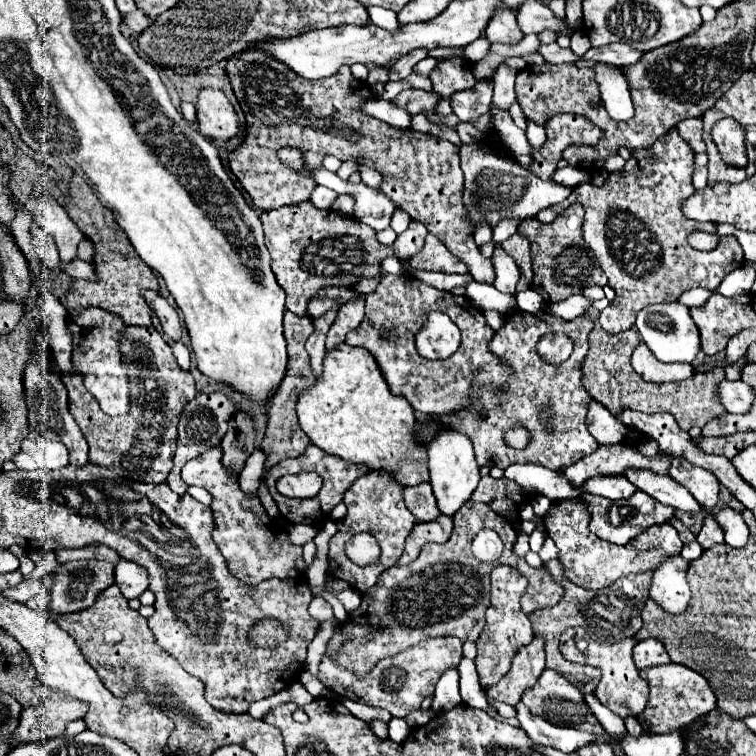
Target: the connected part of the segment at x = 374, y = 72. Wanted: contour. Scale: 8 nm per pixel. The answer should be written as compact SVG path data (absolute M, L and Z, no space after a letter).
M373 67L369 71L369 79L367 79L371 85L375 83L387 83L389 81L389 71L385 67Z

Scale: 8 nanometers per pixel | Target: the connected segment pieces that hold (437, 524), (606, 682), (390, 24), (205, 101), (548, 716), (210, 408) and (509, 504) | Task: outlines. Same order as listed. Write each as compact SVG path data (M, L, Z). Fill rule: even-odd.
M441 515L437 517L437 521L429 521L429 523L417 523L413 527L413 531L409 533L409 537L405 539L405 551L401 555L401 559L397 561L397 565L409 565L411 561L415 561L421 553L421 547L427 543L445 543L449 541L453 531L453 519L449 515Z
M573 627L573 629L567 629L563 635L561 635L561 645L565 645L565 655L567 659L579 659L579 663L587 663L591 667L599 667L603 677L601 677L601 683L597 685L595 689L595 697L607 707L611 709L615 715L619 715L621 719L633 715L633 717L639 717L639 713L643 713L645 705L647 705L647 699L649 699L649 685L647 681L639 675L639 671L635 669L635 663L633 663L633 657L631 657L631 651L635 647L635 639L623 639L615 645L599 645L591 639L589 641L589 649L587 653L581 653L577 649L577 641L579 639L587 639L587 633L585 629L581 627Z
M379 6L367 7L369 13L369 19L371 23L375 23L377 27L383 27L383 29L389 29L391 33L395 33L399 29L399 23L397 23L397 15L389 9L381 9Z
M203 89L197 101L197 125L201 135L213 141L229 141L239 133L239 119L229 99L219 89Z
M545 669L541 673L541 677L537 679L537 685L533 685L533 689L525 691L521 701L523 701L525 707L531 709L533 715L539 715L545 721L551 721L553 725L573 727L573 729L579 729L579 731L587 731L587 733L593 733L595 737L603 737L607 743L611 739L611 735L599 725L599 721L595 719L595 715L585 705L583 693L575 685L571 685L565 677L561 677L557 671L553 671L553 669ZM547 707L555 707L555 709L547 709Z
M199 393L193 401L189 401L189 405L185 405L183 413L181 413L181 421L179 421L179 439L177 439L177 451L175 451L175 457L173 457L173 469L167 477L167 483L169 487L175 491L175 493L181 493L185 495L187 493L187 483L181 479L181 467L193 459L197 453L203 453L207 449L207 445L211 445L211 431L213 429L213 443L219 443L219 433L217 433L217 427L213 425L223 425L223 435L227 431L227 421L229 417L235 413L235 405L233 401L223 395L223 393Z
M481 477L477 489L471 495L471 501L487 503L497 515L517 519L519 509L531 501L527 497L531 497L531 493L523 493L523 489L515 485L515 481L509 481L505 477Z

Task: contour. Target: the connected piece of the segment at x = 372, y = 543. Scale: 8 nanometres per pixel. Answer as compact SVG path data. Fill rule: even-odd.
M359 533L345 545L345 553L355 561L357 565L371 565L379 557L379 545L369 533Z

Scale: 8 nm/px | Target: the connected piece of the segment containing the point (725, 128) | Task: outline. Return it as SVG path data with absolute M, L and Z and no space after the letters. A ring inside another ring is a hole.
M735 119L717 121L712 129L712 138L729 167L745 169L747 153L745 153L745 129Z

